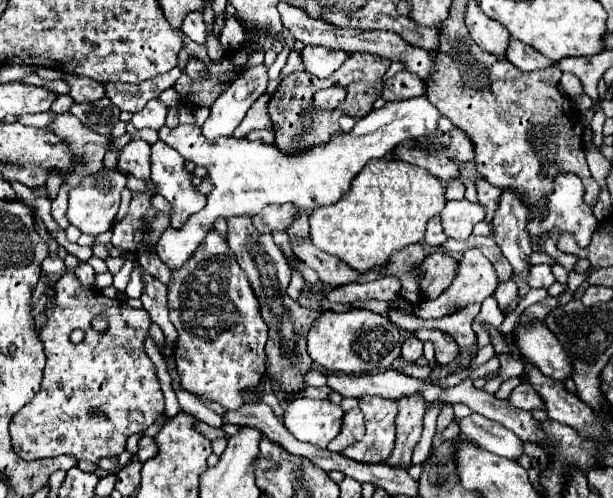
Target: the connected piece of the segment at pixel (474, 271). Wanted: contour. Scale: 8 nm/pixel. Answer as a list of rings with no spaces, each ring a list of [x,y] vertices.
[[[476,248],[466,250],[464,256],[462,256],[462,260],[460,260],[460,264],[458,264],[456,278],[454,278],[454,282],[450,284],[450,288],[444,290],[436,300],[424,300],[424,302],[420,304],[418,316],[422,316],[422,318],[442,318],[442,316],[454,314],[454,312],[456,312],[456,306],[466,308],[466,306],[476,304],[476,302],[480,304],[480,302],[484,302],[488,296],[494,294],[496,286],[498,286],[498,284],[496,284],[496,272],[494,272],[492,262],[490,262],[480,250],[476,250]]]

